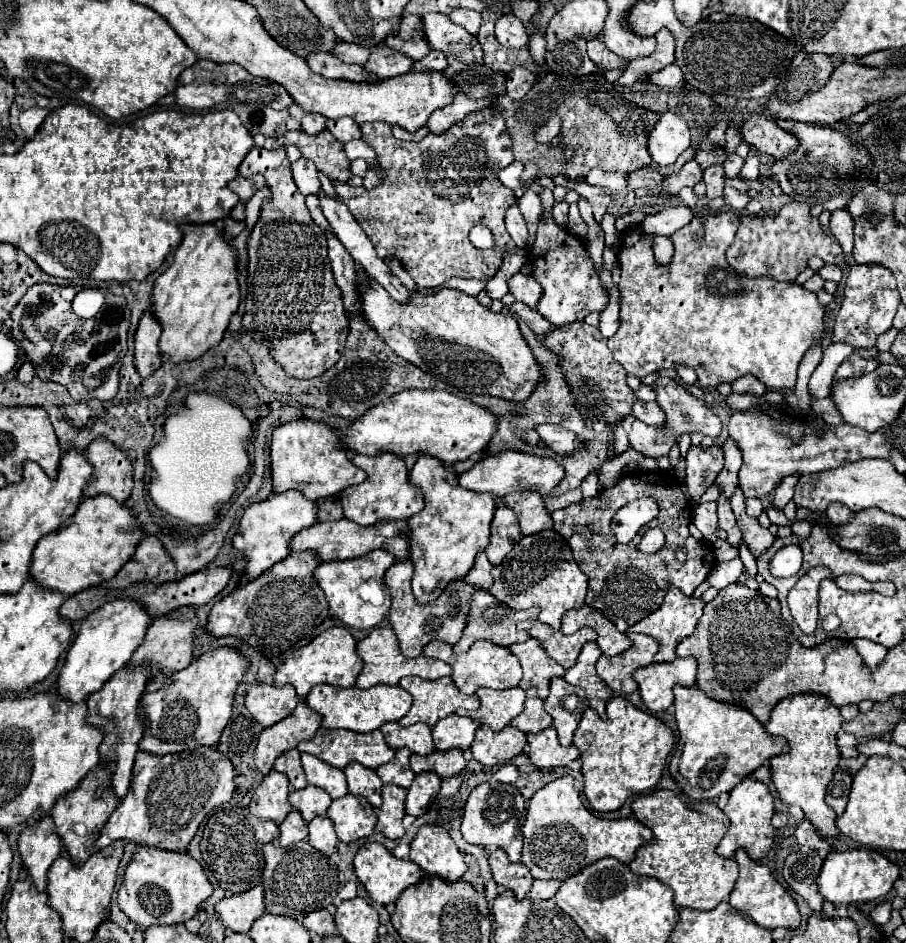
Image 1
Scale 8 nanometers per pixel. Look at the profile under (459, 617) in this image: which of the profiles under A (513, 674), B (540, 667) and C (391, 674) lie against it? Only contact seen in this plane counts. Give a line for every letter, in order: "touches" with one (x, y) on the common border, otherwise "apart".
A: touches (437, 640)
B: apart
C: touches (399, 647)

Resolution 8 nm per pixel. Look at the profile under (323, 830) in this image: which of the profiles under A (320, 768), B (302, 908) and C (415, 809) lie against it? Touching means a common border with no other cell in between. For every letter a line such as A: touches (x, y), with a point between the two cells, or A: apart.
A: apart
B: touches (315, 848)
C: apart

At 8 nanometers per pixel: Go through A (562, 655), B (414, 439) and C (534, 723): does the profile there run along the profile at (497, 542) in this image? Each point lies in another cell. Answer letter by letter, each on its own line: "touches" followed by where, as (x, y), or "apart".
A: apart
B: apart
C: apart

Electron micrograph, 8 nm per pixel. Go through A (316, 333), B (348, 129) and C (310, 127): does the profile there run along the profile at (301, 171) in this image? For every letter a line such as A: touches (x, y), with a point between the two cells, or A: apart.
A: touches (294, 181)
B: apart
C: apart

